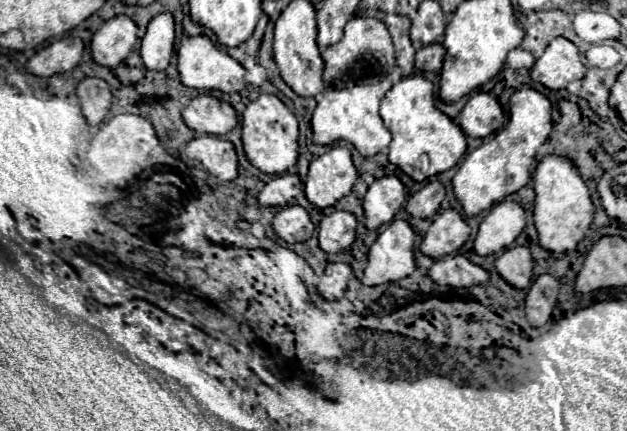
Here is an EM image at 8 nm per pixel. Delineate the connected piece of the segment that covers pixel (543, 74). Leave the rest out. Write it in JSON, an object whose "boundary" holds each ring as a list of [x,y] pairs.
{"boundary":[[[557,38],[531,68],[531,78],[549,90],[563,90],[569,82],[581,80],[585,72],[587,68],[581,62],[577,46],[565,38]]]}

